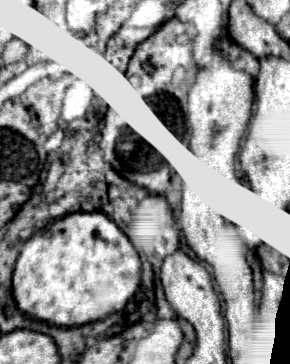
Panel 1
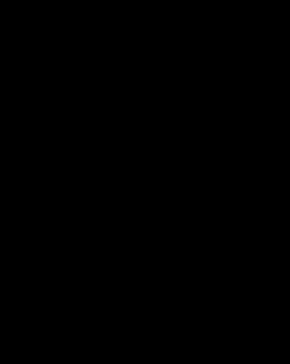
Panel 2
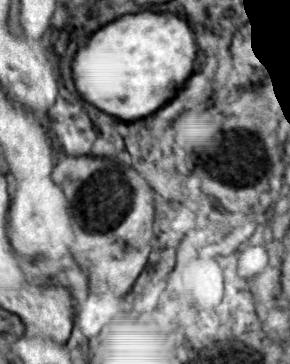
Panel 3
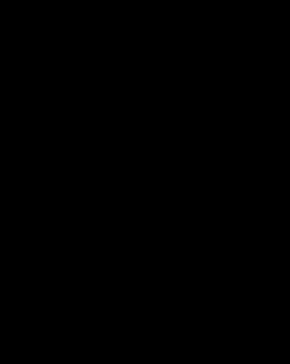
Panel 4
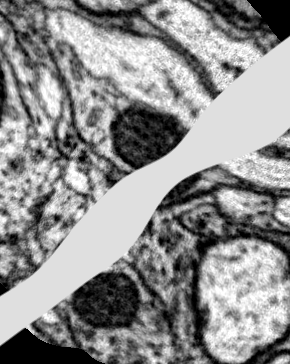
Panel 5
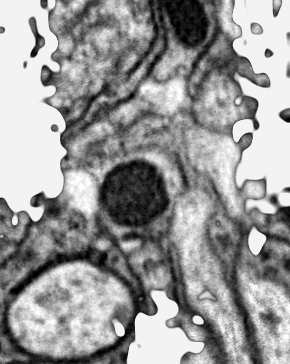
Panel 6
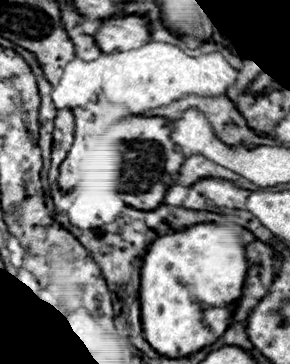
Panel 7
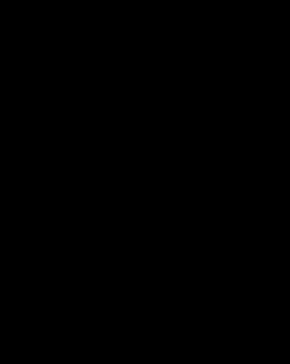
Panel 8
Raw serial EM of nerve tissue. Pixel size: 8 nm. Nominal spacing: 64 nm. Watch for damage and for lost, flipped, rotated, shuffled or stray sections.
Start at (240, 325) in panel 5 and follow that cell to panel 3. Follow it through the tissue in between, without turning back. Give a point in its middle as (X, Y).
(131, 65)

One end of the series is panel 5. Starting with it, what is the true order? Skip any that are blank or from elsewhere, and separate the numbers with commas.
5, 1, 3, 6, 7

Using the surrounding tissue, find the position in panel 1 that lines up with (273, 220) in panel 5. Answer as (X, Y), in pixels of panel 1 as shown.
(161, 258)

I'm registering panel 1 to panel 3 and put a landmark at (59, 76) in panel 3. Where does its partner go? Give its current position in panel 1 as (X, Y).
(152, 280)

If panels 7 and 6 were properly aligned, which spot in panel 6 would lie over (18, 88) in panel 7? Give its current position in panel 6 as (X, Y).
(124, 52)

